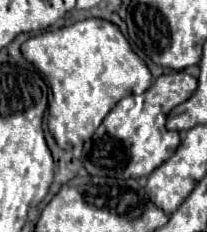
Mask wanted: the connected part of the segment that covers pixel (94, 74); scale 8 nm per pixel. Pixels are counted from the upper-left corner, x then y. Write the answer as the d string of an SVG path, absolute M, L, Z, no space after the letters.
M83 19L57 31L39 33L25 41L21 51L48 81L47 125L65 151L87 141L119 99L143 93L153 81L147 65L133 53L119 27L103 19Z

